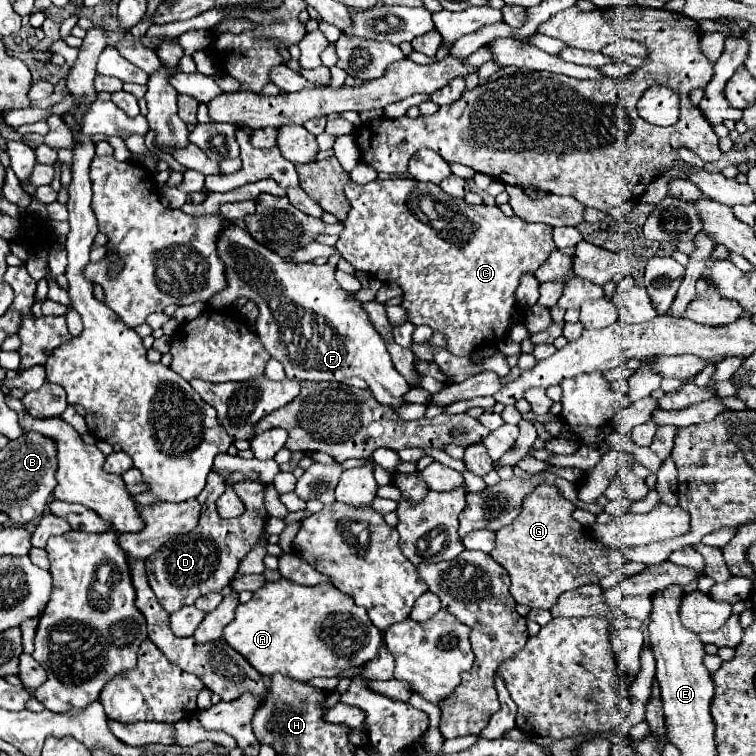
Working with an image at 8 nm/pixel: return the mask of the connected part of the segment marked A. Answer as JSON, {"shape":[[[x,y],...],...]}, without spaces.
{"shape":[[[281,578],[279,582],[269,582],[259,588],[247,604],[239,604],[235,620],[223,630],[223,640],[237,650],[247,662],[263,676],[273,676],[281,672],[293,680],[307,682],[317,676],[339,676],[349,668],[365,666],[367,662],[379,656],[381,632],[373,626],[367,616],[367,610],[357,606],[347,594],[339,592],[331,584],[301,586],[291,580]]]}

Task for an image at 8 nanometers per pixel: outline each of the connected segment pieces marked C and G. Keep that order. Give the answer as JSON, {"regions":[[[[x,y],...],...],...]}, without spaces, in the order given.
{"regions":[[[[391,178],[391,180],[375,180],[369,182],[365,186],[359,186],[355,182],[347,184],[345,188],[345,196],[351,204],[351,212],[347,214],[345,222],[339,222],[343,226],[339,240],[335,244],[335,248],[339,250],[339,254],[355,268],[355,270],[365,270],[369,274],[373,274],[377,280],[381,282],[391,282],[397,284],[403,290],[401,296],[401,304],[403,308],[407,308],[411,312],[411,322],[413,324],[425,324],[429,326],[433,332],[439,332],[445,336],[447,342],[447,350],[455,356],[471,356],[471,350],[483,350],[487,346],[499,344],[515,324],[519,324],[519,316],[517,316],[517,296],[515,290],[521,282],[523,274],[535,274],[535,270],[549,258],[549,254],[555,250],[555,242],[553,242],[553,226],[549,224],[541,224],[541,222],[527,222],[519,216],[505,216],[501,212],[499,206],[469,206],[465,200],[455,200],[451,196],[447,196],[437,184],[427,184],[427,182],[417,182],[417,180],[409,180],[409,178]]],[[[543,484],[525,498],[517,518],[497,532],[497,546],[491,556],[509,572],[511,596],[517,604],[549,610],[563,592],[583,584],[597,584],[627,562],[621,550],[609,554],[601,548],[575,544],[575,532],[579,532],[581,524],[573,520],[573,510],[575,506],[561,498],[557,488]]]]}

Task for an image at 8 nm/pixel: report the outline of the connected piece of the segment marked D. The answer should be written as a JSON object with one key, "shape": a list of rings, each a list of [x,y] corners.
{"shape":[[[211,472],[211,476],[207,476],[207,486],[197,496],[197,502],[201,504],[201,518],[199,518],[199,524],[193,530],[193,534],[185,534],[175,540],[169,540],[169,544],[159,548],[155,554],[151,554],[145,560],[149,586],[155,592],[159,604],[171,614],[173,634],[181,636],[181,638],[193,636],[195,628],[203,620],[203,612],[195,610],[195,606],[185,606],[185,604],[193,604],[197,598],[201,598],[209,592],[223,592],[225,588],[229,588],[231,580],[237,574],[239,562],[251,552],[251,548],[257,544],[257,540],[265,528],[267,510],[263,504],[263,484],[251,482],[251,480],[233,484],[235,494],[245,504],[245,512],[241,516],[229,518],[229,520],[221,518],[215,508],[215,502],[225,492],[225,488],[227,488],[227,482],[223,480],[223,476]]]}

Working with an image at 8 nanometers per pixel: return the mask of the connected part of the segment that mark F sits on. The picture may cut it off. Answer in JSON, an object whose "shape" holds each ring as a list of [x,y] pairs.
{"shape":[[[225,222],[219,238],[217,238],[217,254],[225,264],[225,276],[227,286],[217,292],[207,304],[211,308],[227,308],[233,300],[245,296],[253,300],[259,306],[259,318],[257,318],[257,336],[261,338],[261,344],[267,348],[267,352],[279,360],[285,368],[285,376],[291,380],[315,380],[315,382],[343,382],[345,378],[359,376],[369,384],[371,394],[383,402],[397,408],[403,404],[403,394],[409,390],[407,380],[395,370],[391,364],[389,352],[383,344],[383,338],[371,328],[371,322],[367,320],[367,314],[359,308],[357,300],[347,298],[347,292],[339,288],[335,282],[335,268],[329,264],[315,266],[315,264],[295,264],[285,262],[275,252],[267,250],[265,246],[257,244],[249,232],[235,222]]]}

